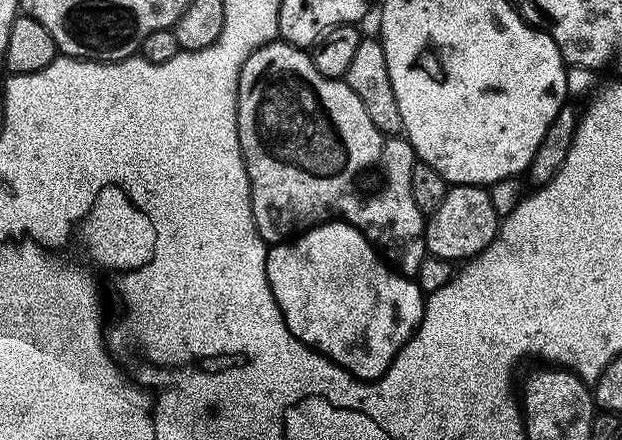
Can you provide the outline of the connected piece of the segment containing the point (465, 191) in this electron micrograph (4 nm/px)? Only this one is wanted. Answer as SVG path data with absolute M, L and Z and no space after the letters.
M457 184L447 189L441 210L427 221L427 255L452 262L466 262L493 243L499 233L501 218L493 208L486 187L478 184Z

